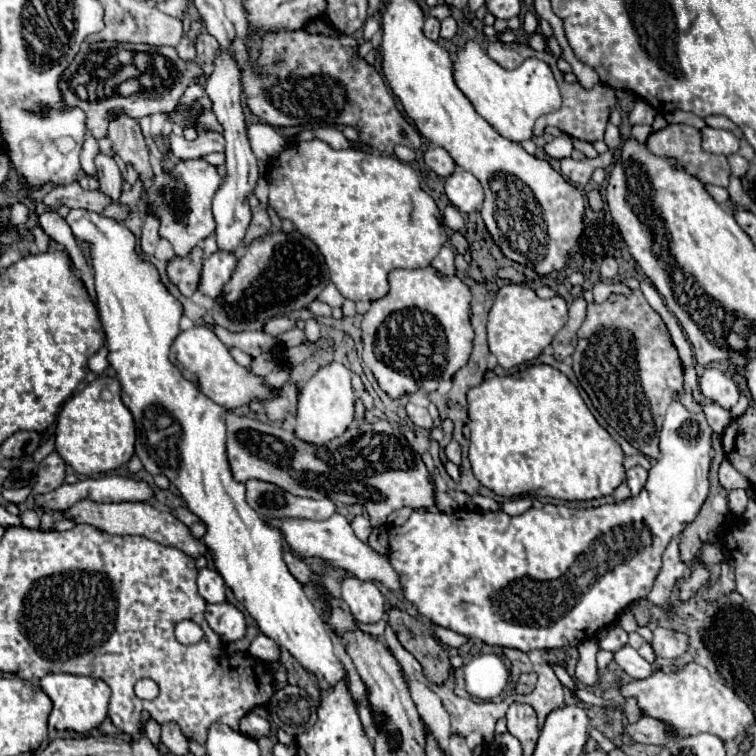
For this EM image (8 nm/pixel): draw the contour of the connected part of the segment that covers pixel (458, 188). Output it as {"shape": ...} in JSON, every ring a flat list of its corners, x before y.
{"shape":[[455,169,455,173,451,177,447,177,445,193,447,193,449,201,463,213,475,211,485,199,481,181,465,169]]}

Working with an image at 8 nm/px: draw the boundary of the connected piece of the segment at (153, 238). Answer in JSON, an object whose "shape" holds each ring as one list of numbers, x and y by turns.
{"shape":[[147,213,145,219,143,219,143,235,141,235,141,249,143,249,143,253,153,255,159,239,161,239,159,237,159,219,155,215]]}

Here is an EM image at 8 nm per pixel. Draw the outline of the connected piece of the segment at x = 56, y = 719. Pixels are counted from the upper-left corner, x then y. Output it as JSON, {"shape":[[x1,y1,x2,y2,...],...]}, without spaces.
{"shape":[[51,673,41,679,41,689,51,697,53,711,49,717,49,725,57,731,75,731,75,733,89,733,91,729,99,727,107,717,107,705,111,697,111,689,93,677,79,677,67,673]]}

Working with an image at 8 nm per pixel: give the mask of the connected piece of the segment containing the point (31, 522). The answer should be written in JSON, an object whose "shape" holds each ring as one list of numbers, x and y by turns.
{"shape":[[33,509,23,511,23,513,19,515,19,519,21,519,21,525,23,525,23,527,27,527,27,529,39,529,39,525,41,525,39,513,37,513,37,511,33,511]]}

